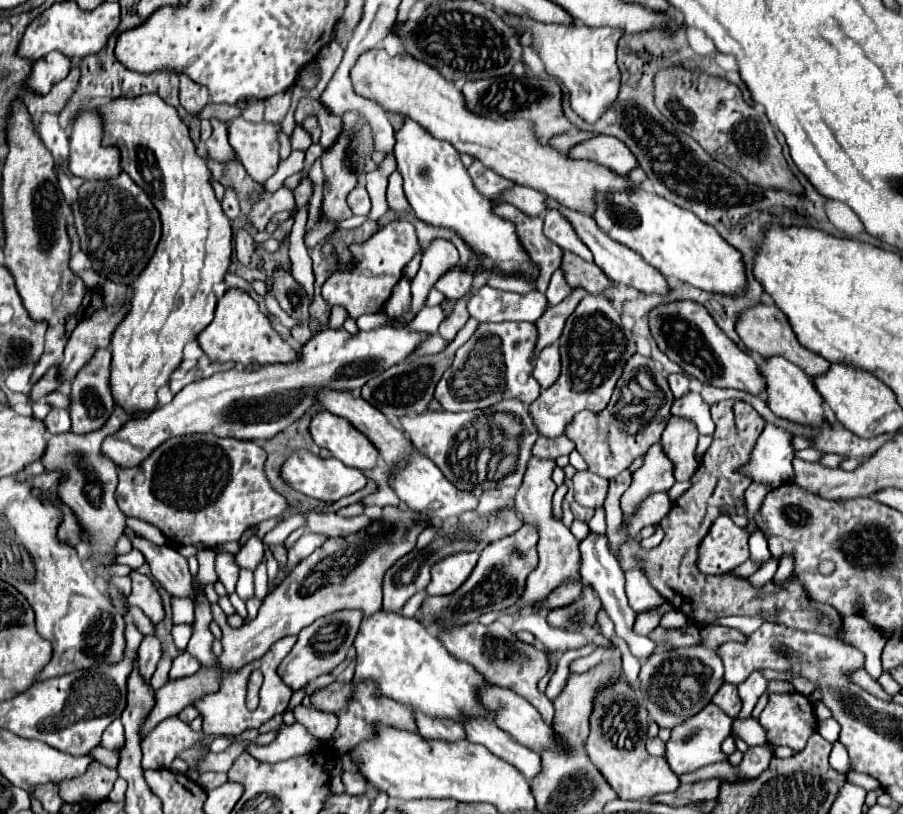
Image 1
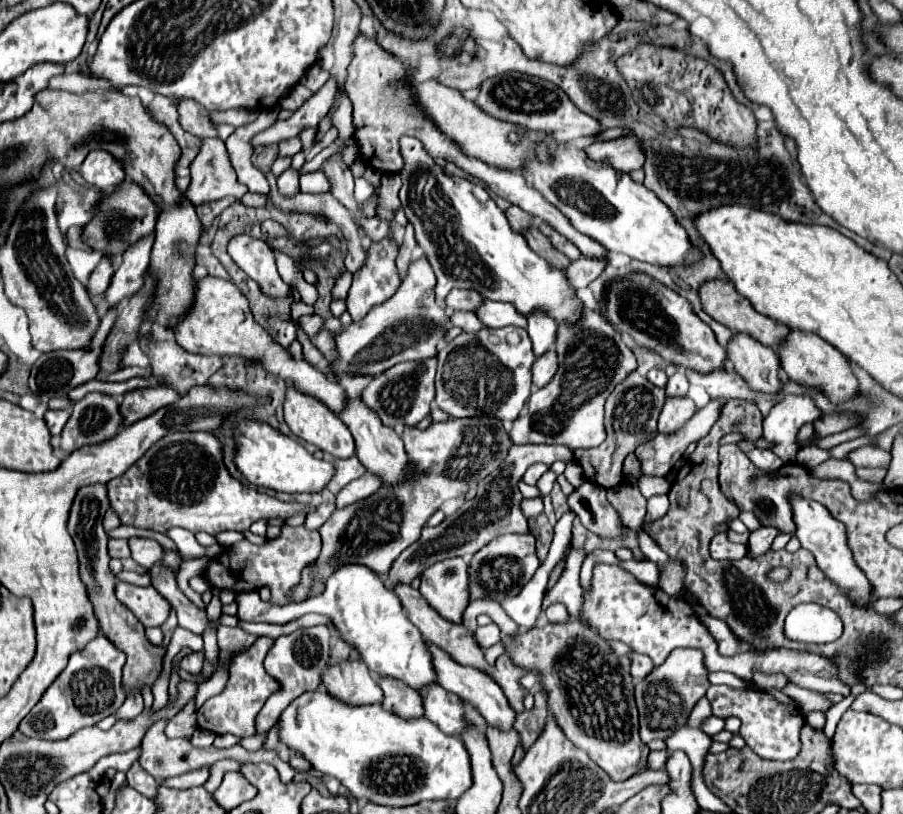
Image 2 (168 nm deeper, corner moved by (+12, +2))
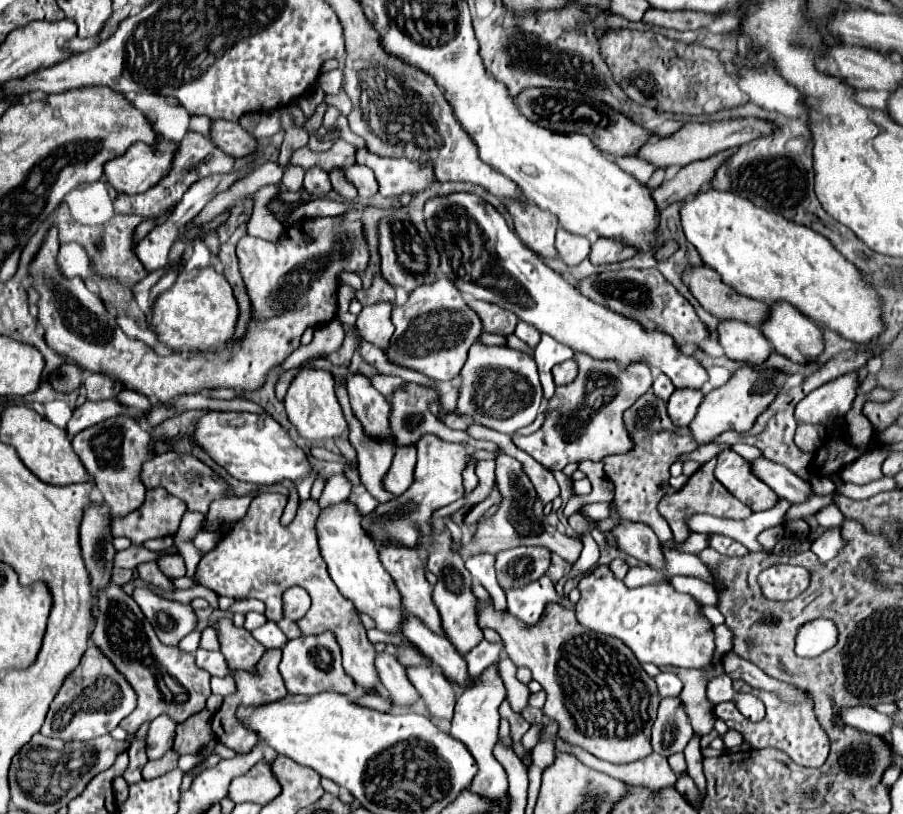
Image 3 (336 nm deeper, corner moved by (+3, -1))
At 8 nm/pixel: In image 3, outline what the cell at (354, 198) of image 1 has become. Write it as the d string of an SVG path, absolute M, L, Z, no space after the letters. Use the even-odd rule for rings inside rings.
M367 149L357 151L357 161L369 165L375 171L379 183L379 195L395 197L401 193L421 193L435 179L431 165L417 165L409 159L387 159L379 157Z

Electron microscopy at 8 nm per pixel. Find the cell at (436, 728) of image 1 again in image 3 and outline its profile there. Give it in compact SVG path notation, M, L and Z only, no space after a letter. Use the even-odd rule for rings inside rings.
M377 653L375 667L393 707L413 707L417 703L419 693L411 685L405 667L399 667L395 655Z

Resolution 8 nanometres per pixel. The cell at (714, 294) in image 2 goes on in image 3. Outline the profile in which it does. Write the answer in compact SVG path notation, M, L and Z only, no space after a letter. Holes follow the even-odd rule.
M703 265L687 269L685 283L691 289L693 297L719 321L735 319L759 327L769 315L769 307L765 303L755 303L755 299L737 295L711 267Z

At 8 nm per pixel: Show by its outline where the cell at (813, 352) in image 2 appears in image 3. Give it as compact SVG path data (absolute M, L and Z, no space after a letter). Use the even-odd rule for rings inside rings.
M785 303L771 307L769 319L761 325L761 331L773 349L793 363L809 363L823 355L823 331Z

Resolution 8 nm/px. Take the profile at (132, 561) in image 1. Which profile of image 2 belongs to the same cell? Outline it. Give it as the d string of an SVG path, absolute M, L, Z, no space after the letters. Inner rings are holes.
M110 540L108 552L112 558L130 558L130 546L128 540Z

